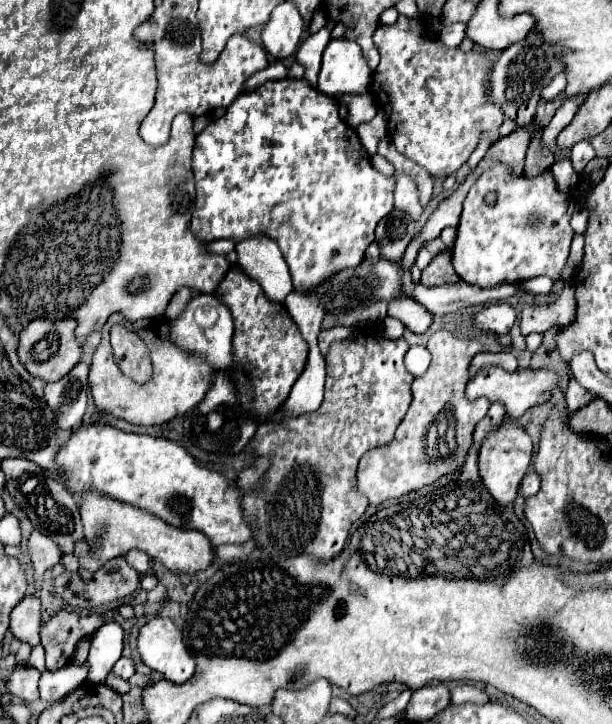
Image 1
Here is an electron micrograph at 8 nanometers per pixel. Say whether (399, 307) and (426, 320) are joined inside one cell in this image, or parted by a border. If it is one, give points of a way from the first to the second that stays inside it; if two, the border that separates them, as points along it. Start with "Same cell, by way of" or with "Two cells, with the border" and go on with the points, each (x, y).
Same cell, by way of (413, 316)

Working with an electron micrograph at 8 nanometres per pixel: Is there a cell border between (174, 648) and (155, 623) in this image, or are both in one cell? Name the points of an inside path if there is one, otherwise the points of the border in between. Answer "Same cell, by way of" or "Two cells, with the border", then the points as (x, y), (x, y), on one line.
Same cell, by way of (166, 638)

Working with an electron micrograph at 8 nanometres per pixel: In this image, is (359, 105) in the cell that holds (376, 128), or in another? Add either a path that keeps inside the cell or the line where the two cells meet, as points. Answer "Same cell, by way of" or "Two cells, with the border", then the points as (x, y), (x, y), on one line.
Two cells, with the border (355, 129), (362, 123), (370, 122), (376, 116), (376, 112), (379, 109)

